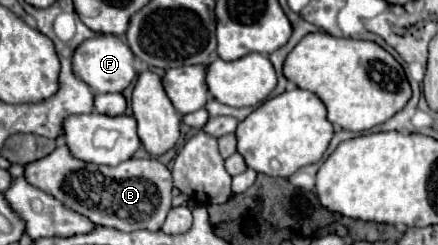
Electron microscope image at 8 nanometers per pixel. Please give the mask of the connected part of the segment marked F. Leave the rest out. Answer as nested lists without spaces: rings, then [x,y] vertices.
[[[101,34],[91,40],[85,40],[73,56],[73,72],[79,76],[83,82],[87,82],[95,94],[99,92],[123,92],[131,80],[137,76],[135,70],[135,56],[131,48],[121,42],[117,36],[111,34]]]

